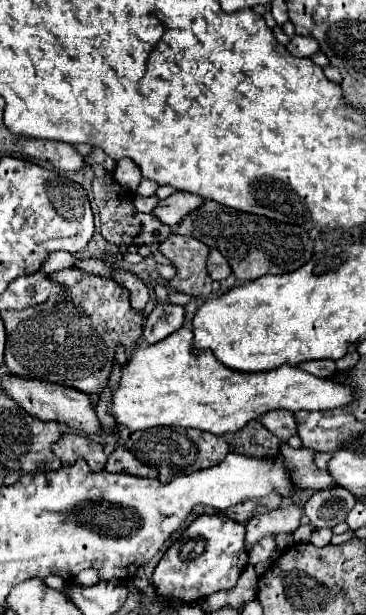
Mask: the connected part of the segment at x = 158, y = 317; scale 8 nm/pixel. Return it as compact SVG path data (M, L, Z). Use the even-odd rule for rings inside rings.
M154 284L156 306L144 324L144 338L150 344L170 336L184 324L184 306L168 302L168 290L163 285Z

